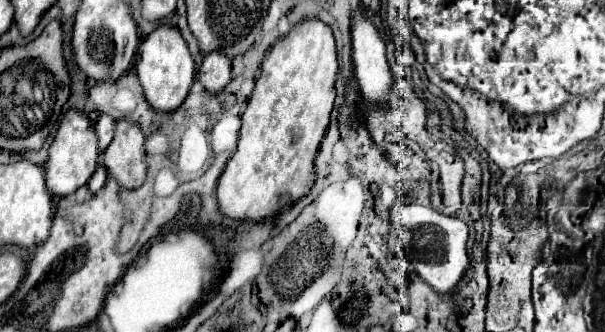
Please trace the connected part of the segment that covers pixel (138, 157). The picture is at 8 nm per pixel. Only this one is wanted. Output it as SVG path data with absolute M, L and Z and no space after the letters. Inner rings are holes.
M119 120L115 138L103 152L103 164L107 172L123 186L137 188L145 182L147 162L143 150L145 136L141 128L131 120Z

